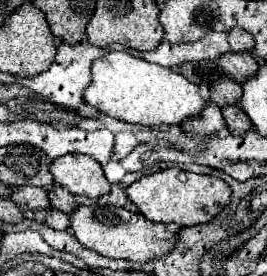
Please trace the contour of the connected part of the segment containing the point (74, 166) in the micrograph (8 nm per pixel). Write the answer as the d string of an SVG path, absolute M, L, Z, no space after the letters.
M68 153L56 159L50 165L50 171L54 175L54 183L66 187L74 195L98 199L110 191L110 183L106 181L102 167L92 157Z

